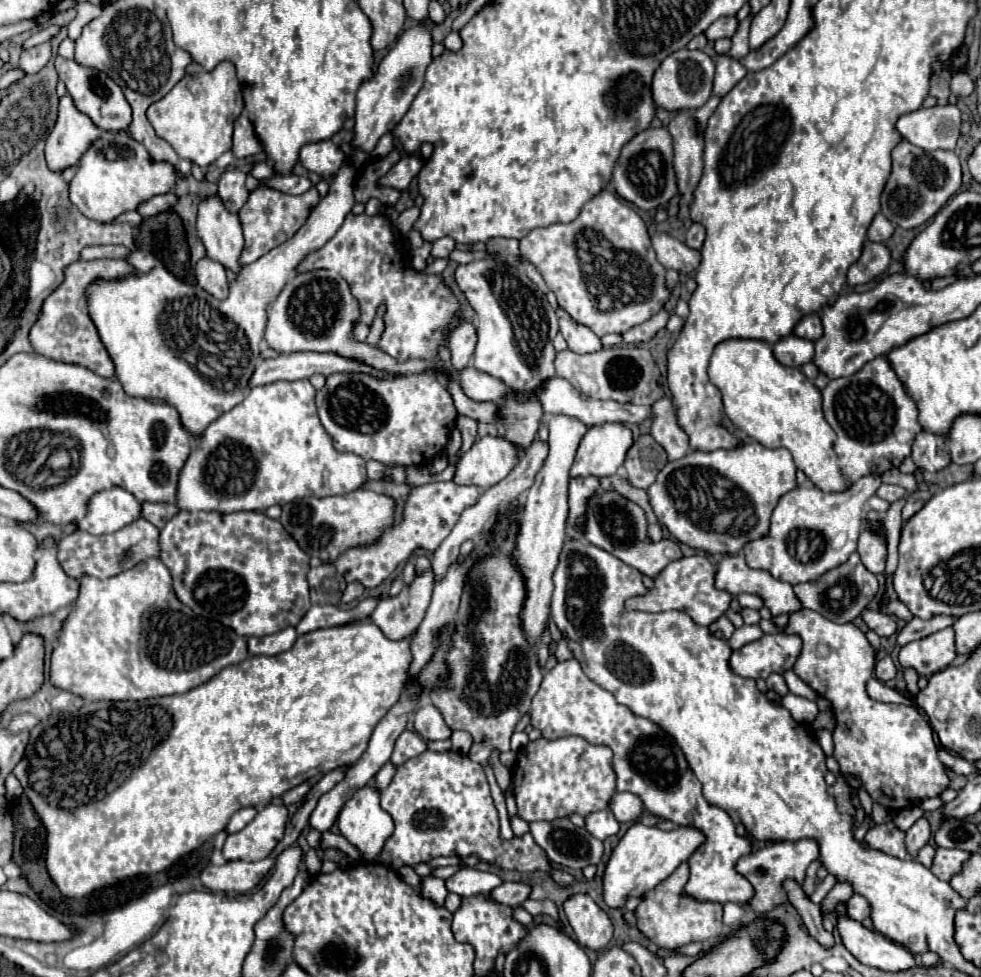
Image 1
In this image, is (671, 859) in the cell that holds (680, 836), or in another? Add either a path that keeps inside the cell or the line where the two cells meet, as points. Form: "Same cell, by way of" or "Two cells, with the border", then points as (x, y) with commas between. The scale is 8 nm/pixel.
Same cell, by way of (680, 852)

